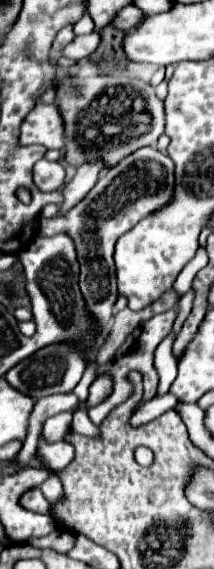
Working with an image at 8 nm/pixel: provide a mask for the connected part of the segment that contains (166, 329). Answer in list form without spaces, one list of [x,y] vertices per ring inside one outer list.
[[[174,309],[155,315],[146,321],[144,325],[140,325],[140,327],[126,339],[126,343],[118,349],[118,353],[114,355],[114,359],[112,359],[110,363],[98,367],[98,375],[104,373],[104,371],[108,371],[108,373],[114,377],[114,391],[112,391],[112,395],[110,395],[108,399],[104,399],[100,405],[96,405],[96,407],[92,407],[92,409],[88,411],[90,419],[92,419],[96,425],[100,425],[100,423],[106,419],[106,415],[108,415],[114,407],[118,407],[120,403],[124,403],[124,401],[132,395],[132,383],[130,383],[128,377],[126,377],[130,371],[140,371],[142,377],[144,377],[144,401],[148,401],[148,399],[152,399],[152,397],[156,395],[158,373],[156,373],[156,369],[154,369],[154,351],[156,351],[158,343],[172,331],[174,319],[176,319],[176,311],[174,311]]]

